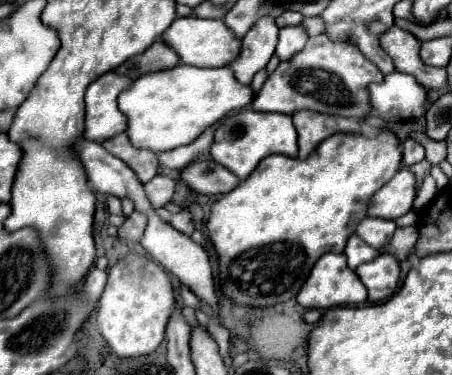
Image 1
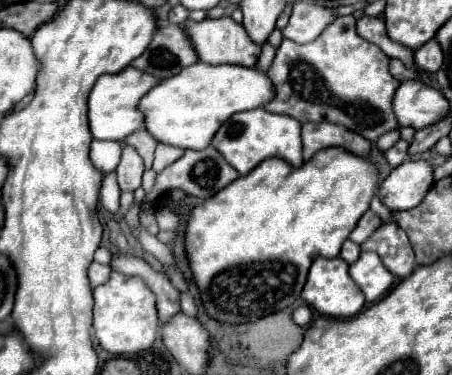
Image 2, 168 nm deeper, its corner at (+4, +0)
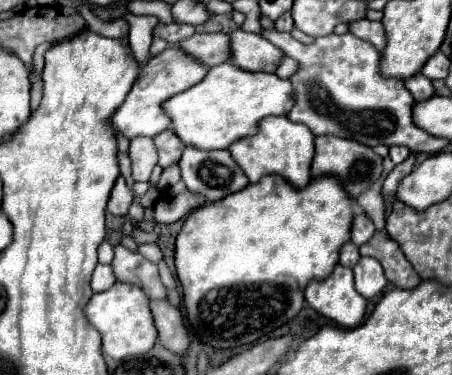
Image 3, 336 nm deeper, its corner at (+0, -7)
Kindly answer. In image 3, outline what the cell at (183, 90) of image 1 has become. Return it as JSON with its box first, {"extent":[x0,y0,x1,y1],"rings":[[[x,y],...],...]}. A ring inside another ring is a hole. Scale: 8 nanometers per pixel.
{"extent":[164,62,294,150],"rings":[[[232,62],[212,66],[208,76],[202,82],[198,82],[194,88],[190,88],[182,94],[176,94],[174,98],[170,98],[164,104],[168,116],[172,118],[172,130],[180,136],[180,140],[184,144],[192,144],[192,146],[204,148],[204,150],[228,148],[230,144],[234,144],[236,140],[240,140],[244,136],[254,136],[258,132],[258,124],[262,122],[262,118],[284,116],[292,110],[292,106],[294,106],[294,90],[288,80],[282,80],[276,74],[248,72],[248,70],[238,68]]]}

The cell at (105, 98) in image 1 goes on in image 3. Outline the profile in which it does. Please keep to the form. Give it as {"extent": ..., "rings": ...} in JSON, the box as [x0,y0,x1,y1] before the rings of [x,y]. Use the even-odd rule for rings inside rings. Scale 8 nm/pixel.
{"extent":[112,44,208,138],"rings":[[[178,44],[168,46],[162,54],[154,56],[142,70],[140,76],[136,78],[132,90],[128,92],[124,104],[116,110],[116,114],[112,116],[112,126],[126,134],[128,138],[136,138],[136,136],[158,136],[160,132],[164,132],[170,126],[170,116],[164,112],[164,102],[188,88],[192,88],[194,84],[198,84],[206,74],[208,74],[208,66],[198,62],[194,56],[188,56],[188,52],[184,52]]]}

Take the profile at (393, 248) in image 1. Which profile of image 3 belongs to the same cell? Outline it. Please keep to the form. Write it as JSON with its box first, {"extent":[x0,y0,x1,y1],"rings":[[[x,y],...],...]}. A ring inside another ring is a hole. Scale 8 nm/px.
{"extent":[360,232,420,290],"rings":[[[376,232],[366,244],[360,246],[360,254],[362,256],[370,254],[372,258],[376,258],[384,268],[384,276],[394,286],[412,290],[420,284],[420,276],[416,276],[414,268],[408,264],[406,256],[400,252],[400,246],[392,238],[388,238],[388,234]]]}

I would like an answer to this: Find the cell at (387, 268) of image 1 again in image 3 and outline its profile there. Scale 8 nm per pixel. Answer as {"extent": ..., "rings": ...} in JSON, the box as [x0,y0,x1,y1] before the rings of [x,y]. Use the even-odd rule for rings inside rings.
{"extent":[352,256,388,300],"rings":[[[362,256],[352,270],[356,280],[356,290],[368,300],[380,294],[382,288],[388,284],[388,280],[384,280],[384,270],[380,268],[380,262],[370,256]]]}

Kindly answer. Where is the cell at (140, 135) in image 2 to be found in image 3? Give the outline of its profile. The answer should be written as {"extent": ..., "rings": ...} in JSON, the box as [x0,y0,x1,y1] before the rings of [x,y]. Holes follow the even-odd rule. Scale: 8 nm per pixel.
{"extent":[154,128,184,168],"rings":[[[172,128],[164,130],[162,134],[158,134],[158,136],[154,138],[154,142],[156,142],[156,146],[158,146],[158,156],[160,156],[158,164],[160,164],[162,168],[172,166],[172,164],[176,164],[176,162],[180,160],[182,150],[184,150],[184,144],[180,142],[180,138],[174,134]]]}

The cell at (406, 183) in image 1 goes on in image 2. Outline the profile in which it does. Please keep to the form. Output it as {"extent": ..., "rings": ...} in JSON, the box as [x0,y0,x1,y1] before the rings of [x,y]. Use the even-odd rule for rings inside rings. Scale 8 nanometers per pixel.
{"extent":[378,161,432,211],"rings":[[[404,161],[380,183],[378,197],[390,211],[416,207],[432,187],[432,167],[426,161]]]}

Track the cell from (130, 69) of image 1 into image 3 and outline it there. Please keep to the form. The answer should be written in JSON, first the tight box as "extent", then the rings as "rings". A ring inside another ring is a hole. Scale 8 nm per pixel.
{"extent":[180,34,232,66],"rings":[[[194,34],[180,42],[180,46],[208,66],[228,62],[232,56],[230,34]]]}

